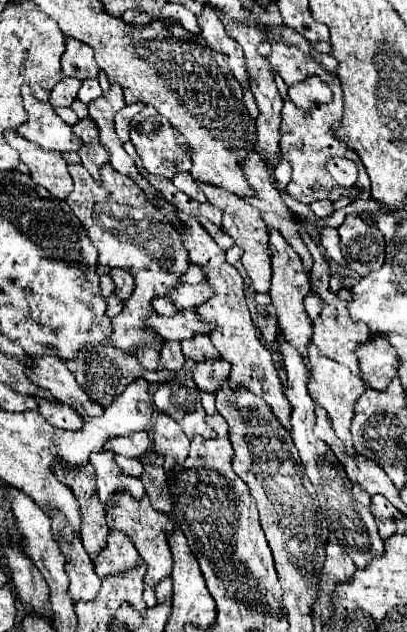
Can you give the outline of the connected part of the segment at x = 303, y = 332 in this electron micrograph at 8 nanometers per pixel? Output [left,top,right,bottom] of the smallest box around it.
[269,228,313,374]

